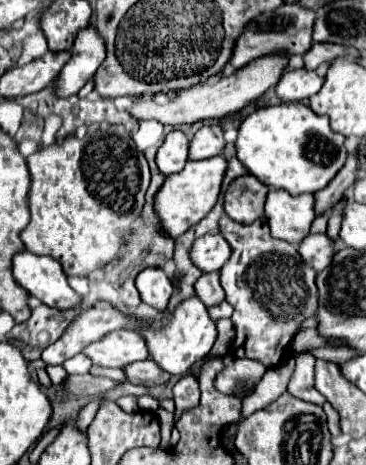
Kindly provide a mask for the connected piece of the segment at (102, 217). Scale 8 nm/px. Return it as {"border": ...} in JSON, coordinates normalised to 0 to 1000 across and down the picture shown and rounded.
{"border":[[[301,267],[290,280],[235,284],[230,297],[180,292],[153,310],[115,310],[77,335],[87,370],[82,465],[87,473],[55,499],[66,529],[115,551],[153,555],[186,594],[240,594],[279,568],[301,568],[322,551],[333,512],[322,495],[355,495],[393,443],[393,417],[410,396],[410,366],[393,331],[372,318],[355,284],[333,267]]]}

